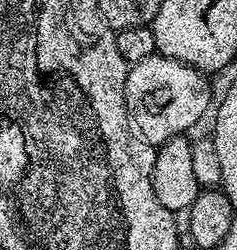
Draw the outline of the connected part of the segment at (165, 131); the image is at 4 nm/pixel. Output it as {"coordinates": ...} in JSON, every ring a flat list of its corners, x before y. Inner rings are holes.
{"coordinates":[[155,53,147,56,147,60,139,60,132,63,127,76,125,85,125,107,129,109,129,117,136,133,144,141,154,144,160,144,171,140,177,134,185,134,189,129,204,116,210,113,211,102,209,106,209,82,202,71,194,66,188,66,186,62,180,62,174,58,169,58,165,54]]}

